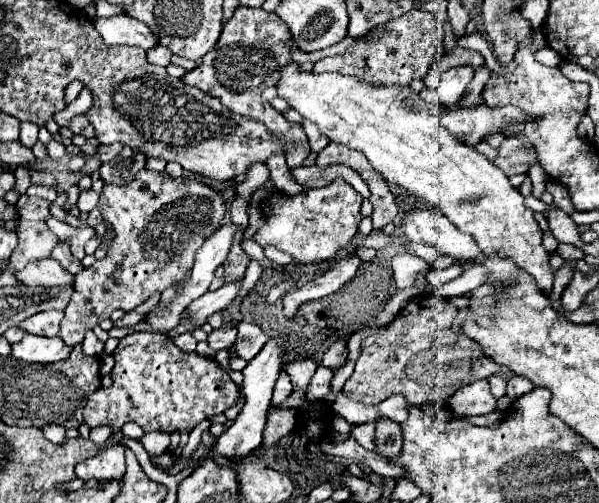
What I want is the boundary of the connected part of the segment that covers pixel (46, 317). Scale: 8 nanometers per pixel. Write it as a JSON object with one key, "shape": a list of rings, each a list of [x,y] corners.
{"shape":[[[42,311],[42,313],[36,313],[28,319],[24,319],[18,327],[22,327],[26,333],[56,337],[60,331],[62,317],[64,317],[64,311]]]}

